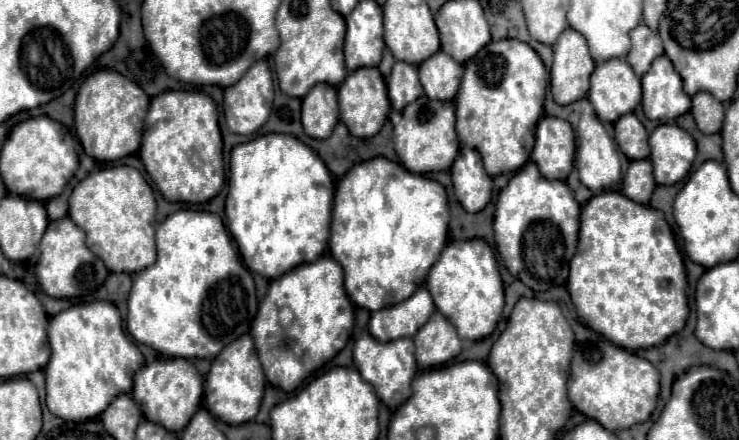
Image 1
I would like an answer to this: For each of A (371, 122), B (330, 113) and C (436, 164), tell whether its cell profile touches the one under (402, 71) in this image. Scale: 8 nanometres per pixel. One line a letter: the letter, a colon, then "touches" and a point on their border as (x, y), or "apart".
A: touches (387, 94)
B: apart
C: touches (411, 102)

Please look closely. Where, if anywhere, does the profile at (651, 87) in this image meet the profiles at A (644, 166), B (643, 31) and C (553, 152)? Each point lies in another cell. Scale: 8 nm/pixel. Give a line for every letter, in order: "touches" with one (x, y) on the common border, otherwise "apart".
A: apart
B: touches (651, 64)
C: apart

